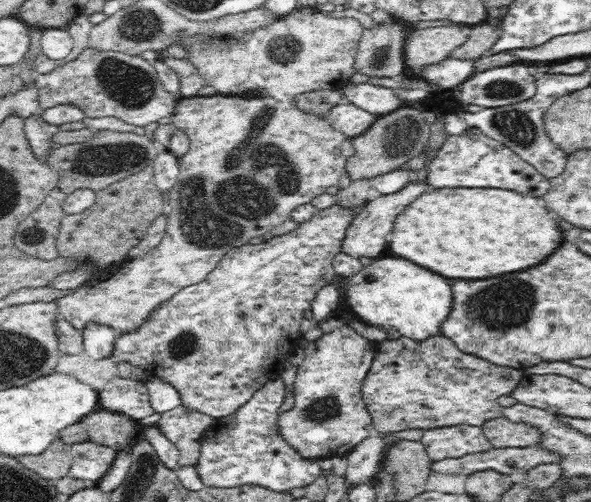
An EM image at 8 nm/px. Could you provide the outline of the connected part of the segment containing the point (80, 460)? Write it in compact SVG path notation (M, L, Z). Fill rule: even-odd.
M89 439L84 443L75 443L70 447L71 454L74 456L68 475L75 479L82 479L86 484L96 483L113 464L119 451L113 447L105 447L97 443L90 442Z

